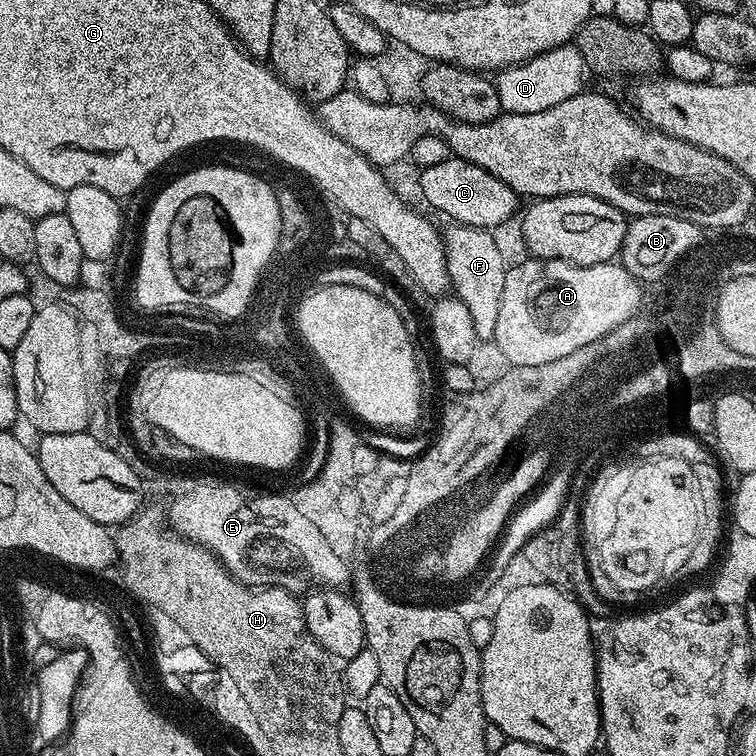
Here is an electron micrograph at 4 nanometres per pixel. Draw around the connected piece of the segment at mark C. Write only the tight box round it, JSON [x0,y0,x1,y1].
[420,158,518,230]

